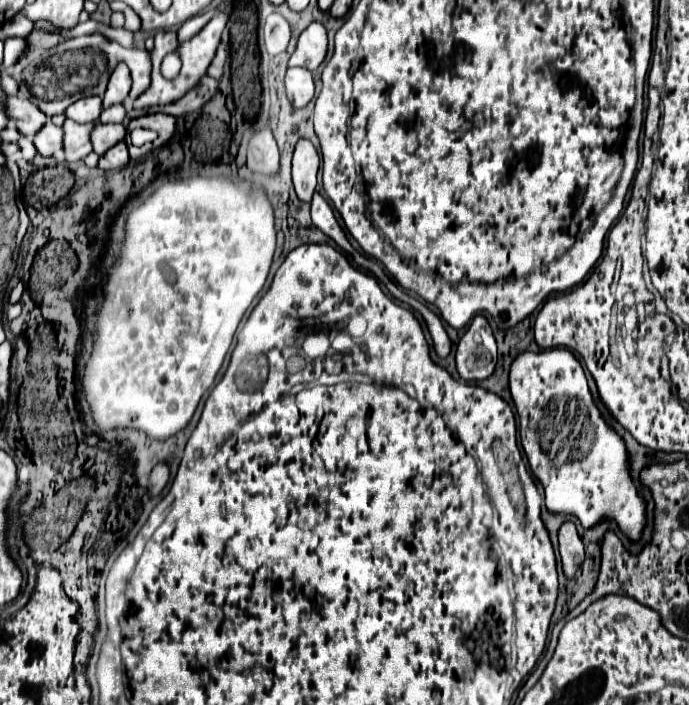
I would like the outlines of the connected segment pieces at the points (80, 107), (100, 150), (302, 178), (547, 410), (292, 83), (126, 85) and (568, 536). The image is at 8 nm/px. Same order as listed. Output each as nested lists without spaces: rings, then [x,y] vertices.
[[[90,96],[90,98],[82,98],[82,100],[74,102],[64,114],[70,120],[76,120],[80,124],[86,124],[86,122],[98,120],[100,118],[100,112],[102,112],[102,98],[100,96]]]
[[[98,124],[92,132],[92,144],[94,144],[94,152],[98,156],[106,154],[106,150],[110,150],[112,146],[116,146],[118,142],[126,140],[126,126],[124,124]]]
[[[300,140],[292,158],[292,180],[296,194],[302,202],[310,202],[316,190],[316,176],[320,168],[320,156],[310,140]]]
[[[566,348],[518,354],[510,366],[510,392],[520,416],[520,442],[530,470],[544,486],[546,508],[574,514],[584,528],[610,516],[628,538],[638,540],[646,504],[628,476],[626,446],[602,420],[574,354]]]
[[[288,68],[286,72],[286,92],[288,100],[296,108],[304,108],[314,98],[314,78],[306,68]]]
[[[120,64],[114,72],[112,78],[108,82],[108,90],[104,94],[104,108],[110,108],[114,104],[122,104],[132,88],[132,78],[130,78],[130,70],[128,66]]]
[[[574,522],[562,524],[558,532],[558,542],[560,542],[560,558],[562,558],[564,574],[572,578],[584,560],[584,544],[582,544],[582,538],[578,536]]]

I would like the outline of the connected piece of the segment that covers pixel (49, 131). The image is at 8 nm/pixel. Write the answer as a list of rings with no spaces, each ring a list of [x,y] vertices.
[[[48,122],[34,138],[34,144],[42,156],[54,156],[64,150],[64,130]]]

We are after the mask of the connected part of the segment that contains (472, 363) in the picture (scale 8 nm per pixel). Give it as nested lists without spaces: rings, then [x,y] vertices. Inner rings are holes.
[[[476,316],[456,348],[456,368],[462,380],[484,380],[496,366],[496,340],[484,316]]]

